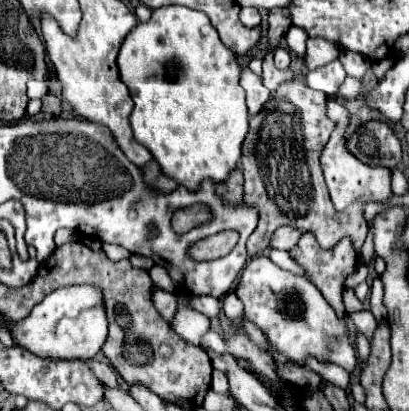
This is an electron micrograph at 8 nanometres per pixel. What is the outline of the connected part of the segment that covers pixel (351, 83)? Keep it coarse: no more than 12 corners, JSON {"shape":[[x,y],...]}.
{"shape":[[347,76],[338,93],[356,99],[363,93],[361,80]]}

